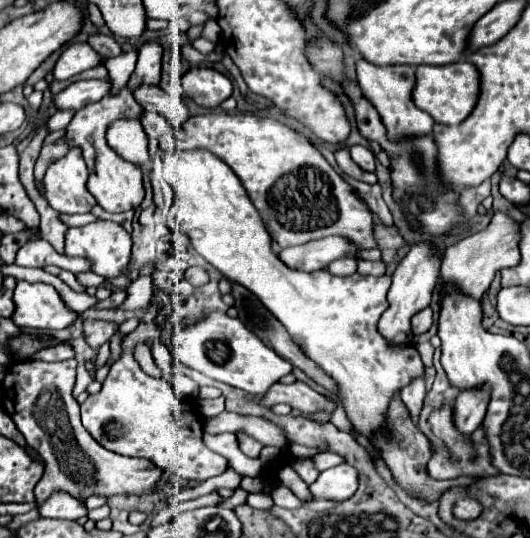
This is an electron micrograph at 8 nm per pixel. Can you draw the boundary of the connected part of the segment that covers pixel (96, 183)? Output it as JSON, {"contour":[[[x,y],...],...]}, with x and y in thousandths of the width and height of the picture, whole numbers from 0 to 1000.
{"contour":[[[234,158],[219,177],[211,173],[211,165],[204,169],[204,177],[196,177],[189,188],[162,195],[155,206],[143,206],[136,225],[125,236],[125,255],[128,258],[128,273],[147,273],[155,281],[155,292],[162,299],[162,310],[170,318],[166,325],[166,355],[181,366],[185,381],[192,381],[200,392],[208,396],[226,396],[226,392],[242,392],[242,388],[257,388],[268,370],[272,370],[272,348],[268,348],[268,314],[257,303],[234,299],[230,292],[223,292],[196,258],[200,236],[208,225],[230,221],[230,217],[260,217],[264,210],[264,195],[253,191],[249,169],[242,165],[242,158]]]}

